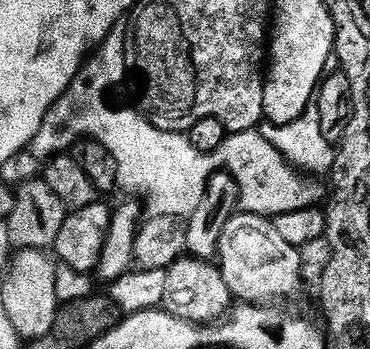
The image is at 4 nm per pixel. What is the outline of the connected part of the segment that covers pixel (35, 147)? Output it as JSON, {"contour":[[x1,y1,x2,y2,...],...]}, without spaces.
{"contour":[[119,24,113,26,111,30,108,32,108,36,105,40,102,41,101,44,83,61,82,68,79,70,78,75,72,80,72,84,68,87,68,89,62,93,62,97,58,99,56,105,54,105,44,116,44,124,40,124,40,132,36,132,36,136,32,141,30,141,30,145,28,147,29,153,34,153,36,157,42,158,41,160,49,160,63,152,69,151,70,147,74,145,75,142,81,142,83,140,89,140,91,142,99,142,100,144,104,144,104,148,108,148,108,152,112,152,112,160,116,160,116,168,118,169,118,185,124,191,127,190,127,195,133,196,135,199,141,200,144,203,144,210,149,217,155,218,156,216,172,216,173,218,179,220,189,219,189,216,192,212,196,212,196,208,200,208,200,201,206,198,207,192,207,184,208,180,212,175,224,172,232,175,233,179,236,180,238,195,239,195,239,209,246,214,254,214,260,215,262,217,273,218,273,224,276,228,277,232,279,232,280,236,283,237,284,240,288,241,288,244,292,244,293,246,299,248,306,248,306,245,318,240,321,241,325,237,326,232,326,219,323,211,319,208,310,208,313,205,318,205,321,201,322,203,325,201,327,197,328,190,327,187,316,178,309,178,305,175,302,175,299,171,296,171,289,162,287,162,286,158,279,152,274,145,268,142,267,138,264,137,261,131,257,129,246,130,244,133,240,134,231,134,227,135,227,138,216,150,216,152,212,154,204,154,200,152,197,148,193,147,190,142,189,137,185,133,173,134,172,132,168,132,167,130,161,130,160,128,156,128,151,122,146,119,145,114,139,112,137,109,129,110,126,106,121,106,118,103,118,89,122,86,122,81,125,78,128,78,128,67,126,64,126,39,128,37,128,30,125,25]]}

